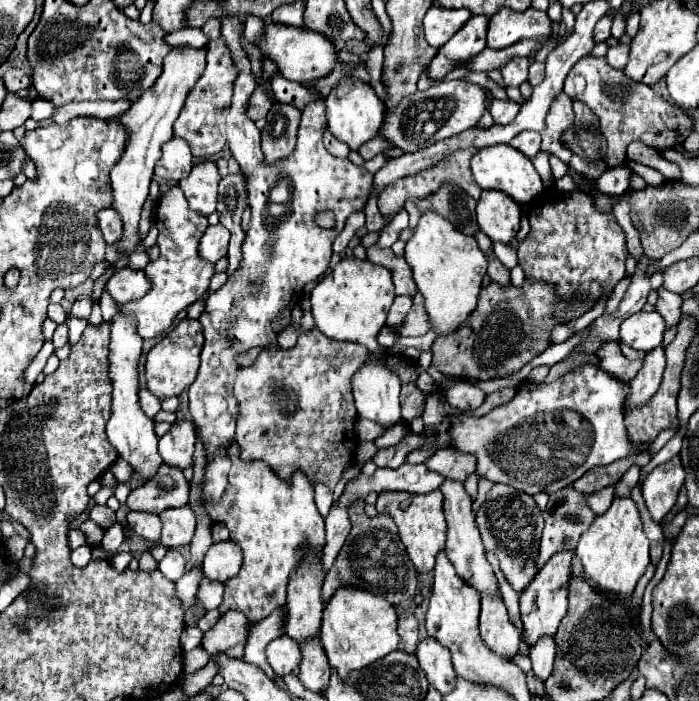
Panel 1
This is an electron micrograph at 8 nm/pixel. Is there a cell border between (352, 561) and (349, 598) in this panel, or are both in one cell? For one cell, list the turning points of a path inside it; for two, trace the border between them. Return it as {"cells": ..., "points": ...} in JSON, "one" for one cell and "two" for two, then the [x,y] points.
{"cells":"two","points":[[325,604],[330,601],[339,588],[348,586],[356,589],[366,588],[370,593],[384,597],[386,601],[395,606]]}

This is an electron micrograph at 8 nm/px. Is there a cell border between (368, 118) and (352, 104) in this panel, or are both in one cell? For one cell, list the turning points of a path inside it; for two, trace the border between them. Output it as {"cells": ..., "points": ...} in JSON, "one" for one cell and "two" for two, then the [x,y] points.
{"cells":"one","points":[[359,119]]}

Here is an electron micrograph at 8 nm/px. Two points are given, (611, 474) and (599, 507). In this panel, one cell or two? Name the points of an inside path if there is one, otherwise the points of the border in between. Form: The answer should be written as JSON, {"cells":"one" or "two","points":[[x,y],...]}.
{"cells":"two","points":[[588,497],[590,495],[593,495],[594,493],[600,492],[602,489],[614,486]]}

